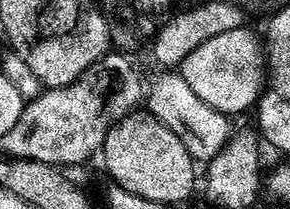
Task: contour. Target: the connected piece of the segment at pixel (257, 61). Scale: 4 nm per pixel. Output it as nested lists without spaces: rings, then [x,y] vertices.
[[[246,26],[206,40],[184,59],[177,72],[207,105],[230,117],[236,117],[250,108],[252,110],[269,83],[264,42],[260,34],[258,37]]]

